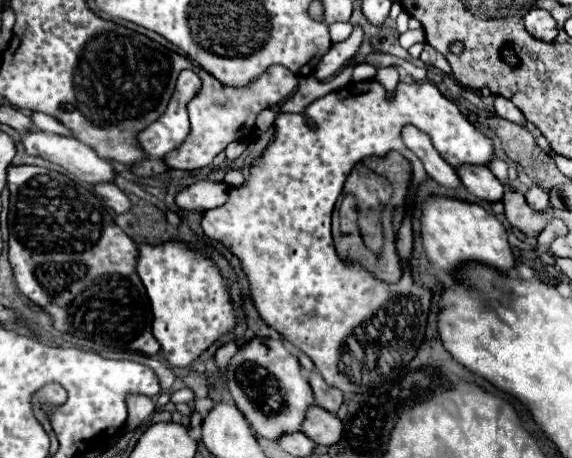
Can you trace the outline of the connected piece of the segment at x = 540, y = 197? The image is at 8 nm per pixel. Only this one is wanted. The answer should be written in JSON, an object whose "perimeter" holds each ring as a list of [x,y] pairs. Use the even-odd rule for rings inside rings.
{"perimeter":[[[534,185],[534,187],[528,189],[526,201],[528,201],[528,205],[532,205],[532,209],[536,209],[536,211],[544,211],[544,209],[550,205],[548,193],[546,193],[542,187],[538,187],[538,185]]]}

